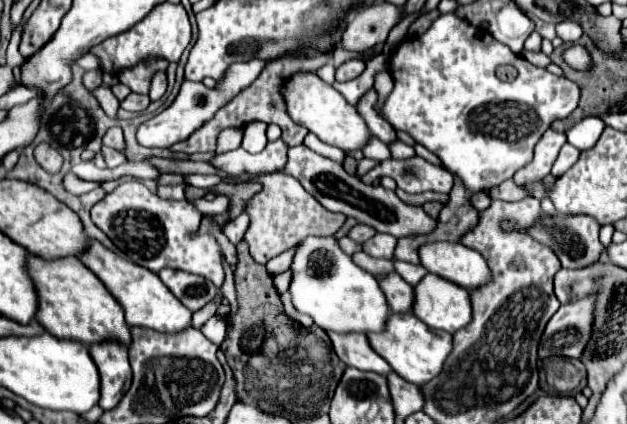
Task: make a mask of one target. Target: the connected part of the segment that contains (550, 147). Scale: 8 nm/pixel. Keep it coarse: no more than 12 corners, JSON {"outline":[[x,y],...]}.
{"outline":[[548,129],[534,149],[530,165],[514,181],[544,179],[558,157],[566,135]]}

